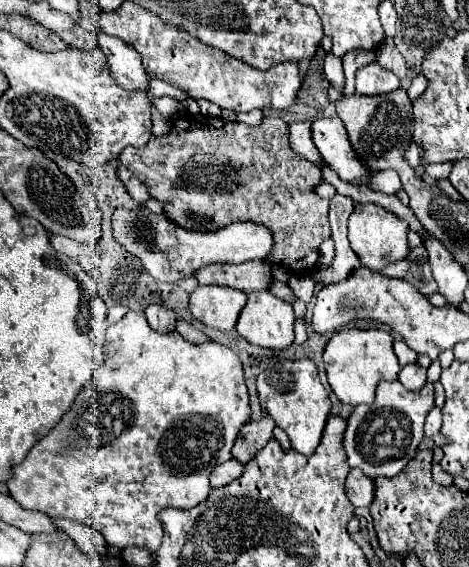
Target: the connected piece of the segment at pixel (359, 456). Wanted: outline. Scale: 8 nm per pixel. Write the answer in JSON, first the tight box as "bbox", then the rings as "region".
{"bbox":[344,381,434,477],"region":[[[380,381],[372,405],[358,405],[346,419],[344,449],[348,465],[362,469],[368,477],[394,477],[414,457],[418,443],[424,437],[424,419],[434,407],[434,387],[428,383],[420,391],[408,391],[400,381]]]}

